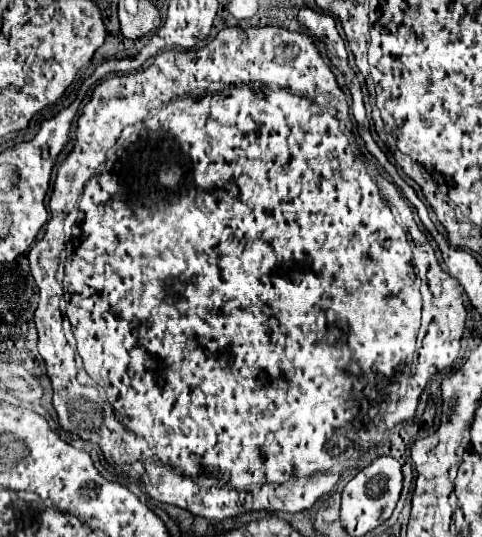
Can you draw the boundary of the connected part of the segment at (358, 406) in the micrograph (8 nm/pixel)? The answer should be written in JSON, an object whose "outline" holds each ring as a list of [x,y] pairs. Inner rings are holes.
{"outline":[[[272,25],[248,27],[246,31],[240,31],[240,27],[222,29],[216,39],[200,49],[166,49],[156,55],[148,69],[128,75],[112,75],[110,79],[102,81],[94,89],[90,103],[84,107],[78,119],[74,149],[56,171],[46,233],[38,243],[32,245],[28,253],[32,277],[40,287],[38,309],[34,313],[38,329],[38,353],[48,367],[60,425],[66,431],[100,445],[104,459],[110,465],[122,467],[128,473],[138,473],[140,481],[144,483],[144,491],[152,499],[182,507],[192,515],[214,521],[236,517],[246,511],[264,509],[274,513],[298,513],[310,509],[322,495],[334,489],[342,471],[352,469],[368,449],[382,441],[382,435],[388,429],[414,417],[418,397],[428,379],[452,368],[458,359],[460,337],[464,333],[466,321],[462,287],[438,265],[434,249],[416,225],[412,207],[402,197],[398,187],[380,179],[378,189],[374,181],[374,169],[370,169],[364,163],[366,159],[360,157],[360,151],[352,143],[348,129],[350,119],[346,95],[338,87],[336,77],[326,65],[314,39],[306,33]],[[68,207],[70,225],[64,241],[62,215],[68,211]],[[62,249],[66,251],[64,265],[68,265],[68,269],[64,277],[60,277],[60,287],[56,281],[56,269]],[[350,275],[362,275],[362,281],[358,279],[354,289],[346,291],[344,283]]]}

